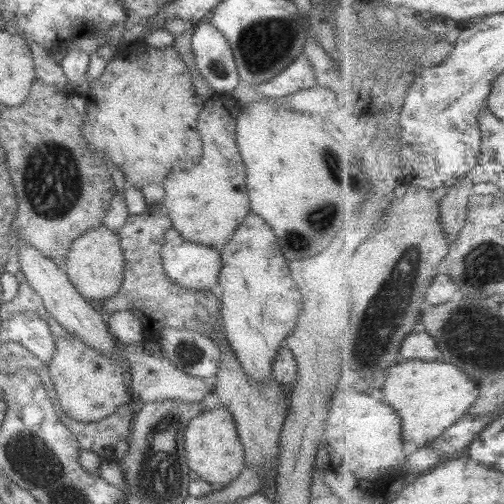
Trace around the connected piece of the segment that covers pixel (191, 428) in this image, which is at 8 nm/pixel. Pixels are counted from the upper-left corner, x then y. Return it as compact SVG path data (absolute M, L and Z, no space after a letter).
M224 407L209 409L194 416L183 434L187 466L214 488L222 488L235 480L245 465L244 450L232 414Z

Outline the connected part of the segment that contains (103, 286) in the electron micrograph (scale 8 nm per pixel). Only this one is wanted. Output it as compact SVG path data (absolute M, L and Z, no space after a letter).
M99 225L99 227L83 231L69 245L64 272L83 299L97 301L113 298L117 293L121 285L124 265L118 233Z

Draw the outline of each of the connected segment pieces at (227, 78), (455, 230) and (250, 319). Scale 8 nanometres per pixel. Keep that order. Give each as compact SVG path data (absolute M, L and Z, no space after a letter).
M211 23L194 25L190 45L197 70L214 95L230 93L241 83L227 39Z
M468 176L459 179L449 187L449 192L440 200L441 223L449 237L449 242L457 241L459 233L467 224L469 198L475 183Z
M249 212L235 227L231 239L220 251L221 269L217 278L217 295L220 301L221 329L226 337L235 359L241 368L255 383L273 378L271 363L277 355L284 339L292 332L298 320L298 314L304 309L300 291L290 278L287 261L281 255L277 236L271 232L269 224L260 216Z

